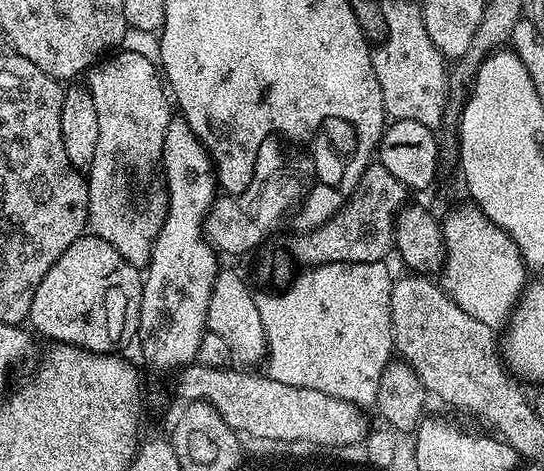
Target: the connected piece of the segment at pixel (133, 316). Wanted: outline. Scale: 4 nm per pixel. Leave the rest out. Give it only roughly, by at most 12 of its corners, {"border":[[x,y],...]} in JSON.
{"border":[[83,235],[33,290],[28,324],[113,353],[136,330],[138,266]]}

